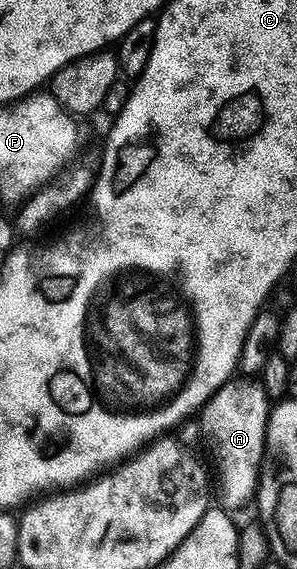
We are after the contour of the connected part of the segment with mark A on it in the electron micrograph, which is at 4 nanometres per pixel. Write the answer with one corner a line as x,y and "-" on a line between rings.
237,378
222,387
200,412
202,436
220,466
219,505
231,514
238,514
259,491
272,407
272,399
263,381

